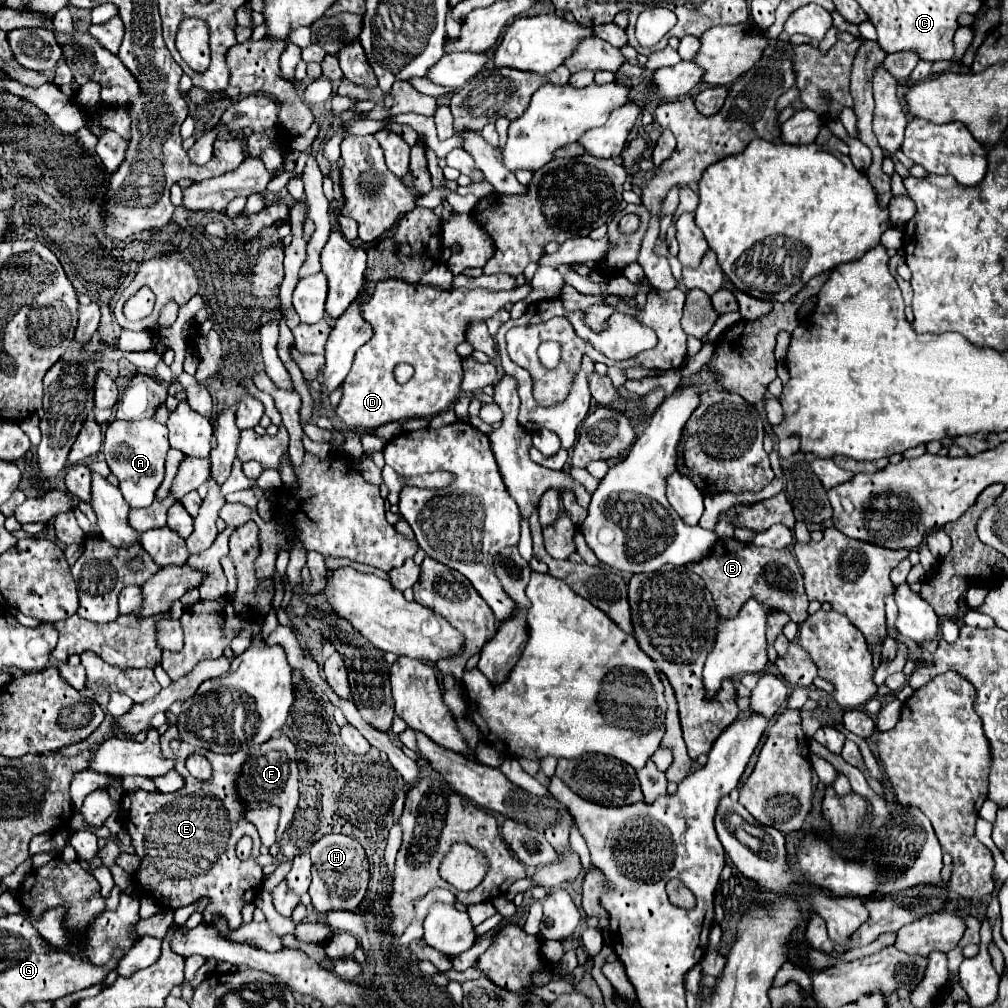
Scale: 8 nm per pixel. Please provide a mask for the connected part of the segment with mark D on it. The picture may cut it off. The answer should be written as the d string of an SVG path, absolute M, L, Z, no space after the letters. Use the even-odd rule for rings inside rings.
M383 280L375 286L373 296L363 302L363 318L373 326L375 334L373 338L361 346L355 354L353 368L349 376L343 382L343 398L337 406L337 416L347 428L357 430L373 430L377 426L383 426L387 422L399 422L409 418L431 418L443 410L447 410L459 396L459 378L461 378L461 356L455 352L457 344L465 340L467 324L471 322L485 322L491 318L499 308L503 308L507 302L519 302L527 298L531 292L531 286L519 286L515 290L439 290L431 286L421 284L407 284L403 280ZM399 362L407 362L415 368L415 374L409 382L399 384L395 380L393 368Z

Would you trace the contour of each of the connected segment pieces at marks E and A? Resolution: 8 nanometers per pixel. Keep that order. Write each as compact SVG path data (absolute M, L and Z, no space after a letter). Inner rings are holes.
M169 726L169 730L161 736L161 750L163 754L167 754L167 758L175 762L175 770L185 778L185 788L181 788L175 794L161 794L161 792L149 794L145 790L125 792L119 804L119 822L129 832L131 842L137 850L137 856L141 858L141 868L135 874L137 886L141 892L151 892L151 898L157 904L161 904L163 908L173 908L173 910L187 906L187 904L195 904L201 898L209 898L209 904L203 910L205 924L213 924L213 920L221 916L227 922L227 926L241 926L243 924L241 908L253 902L255 892L261 888L261 878L263 878L261 866L255 864L255 858L259 856L259 846L261 846L257 828L243 818L245 806L239 802L239 798L235 798L235 774L239 774L239 766L243 766L249 752L241 750L241 752L223 756L223 754L211 754L191 744L181 744L179 750L175 752L171 750L171 740L179 740L175 726ZM193 753L199 753L211 762L213 774L209 780L197 780L193 776L187 776L185 760L189 754ZM245 834L253 838L253 852L249 860L239 862L239 858L235 856L235 844Z
M115 420L105 432L103 454L111 472L119 478L119 490L131 508L147 508L155 500L155 492L163 482L165 456L169 446L167 428L155 420L125 422Z

